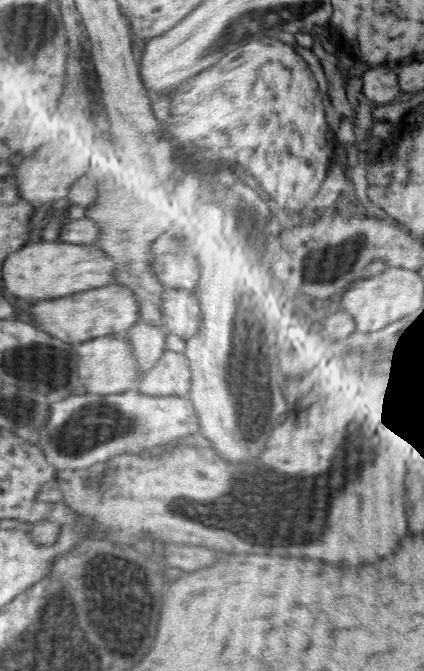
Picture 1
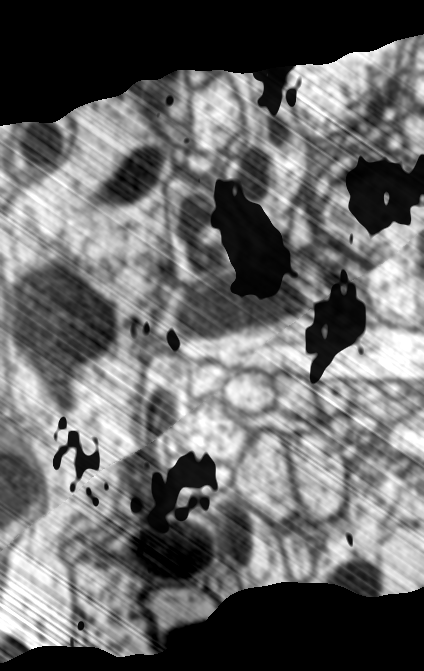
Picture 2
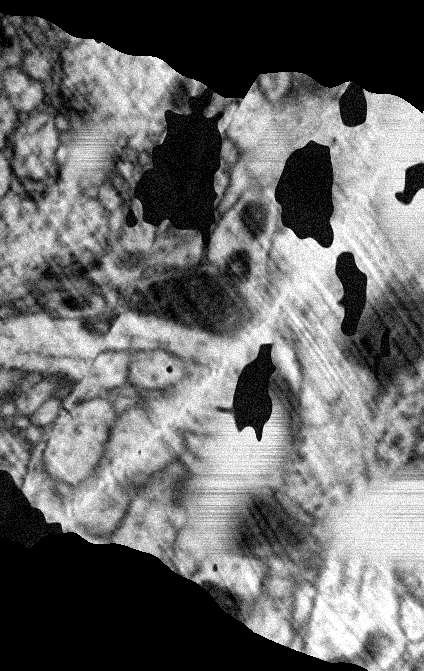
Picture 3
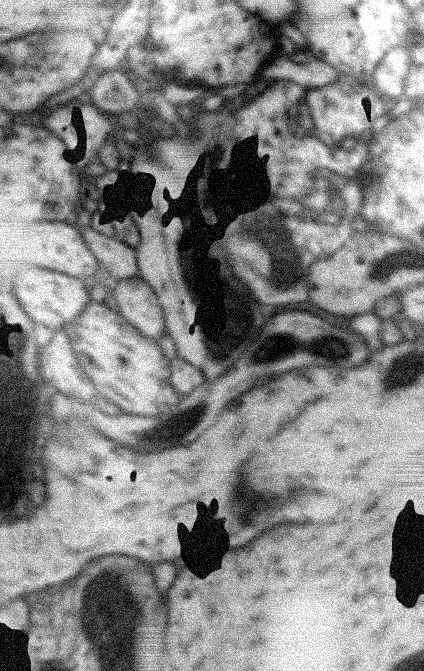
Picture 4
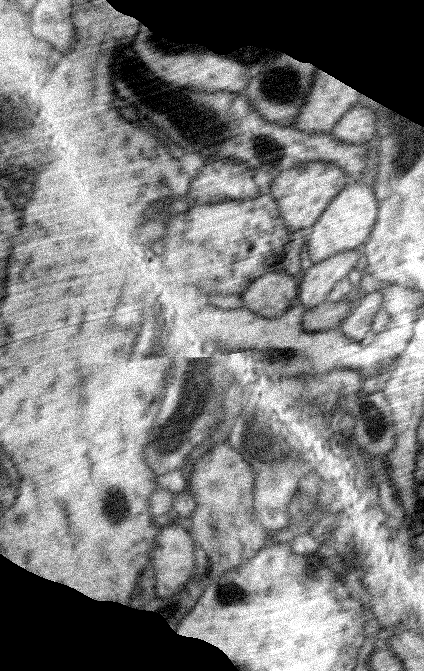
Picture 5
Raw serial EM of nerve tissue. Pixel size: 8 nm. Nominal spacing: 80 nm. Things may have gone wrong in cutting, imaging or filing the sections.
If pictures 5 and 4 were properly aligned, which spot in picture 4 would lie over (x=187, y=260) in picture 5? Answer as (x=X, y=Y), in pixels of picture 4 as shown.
(x=160, y=398)

